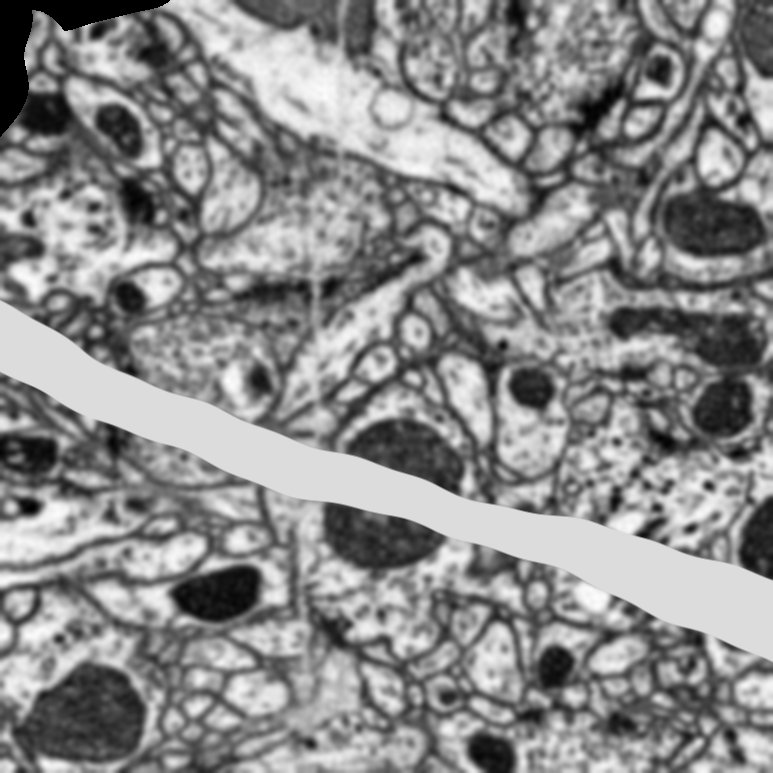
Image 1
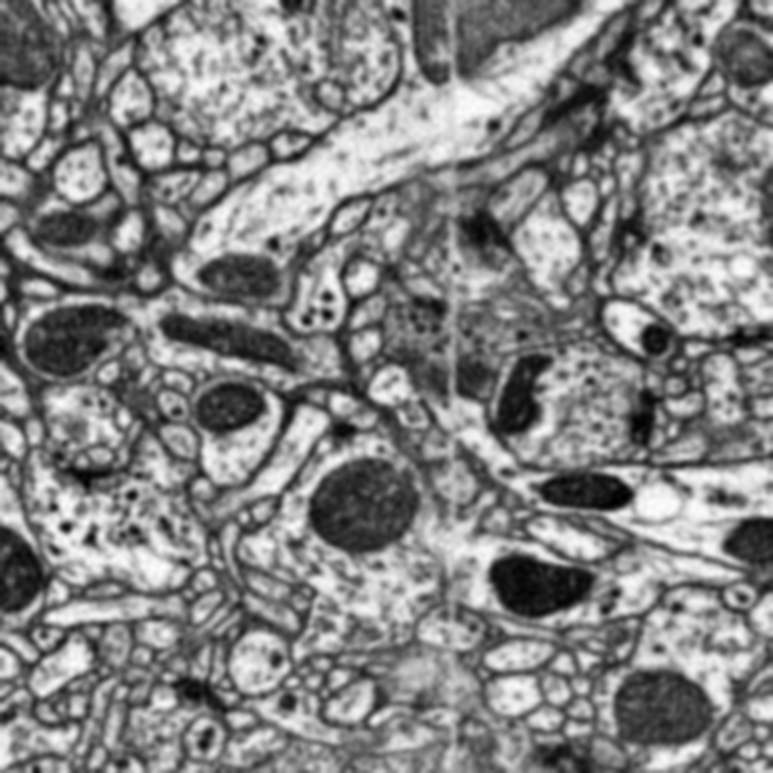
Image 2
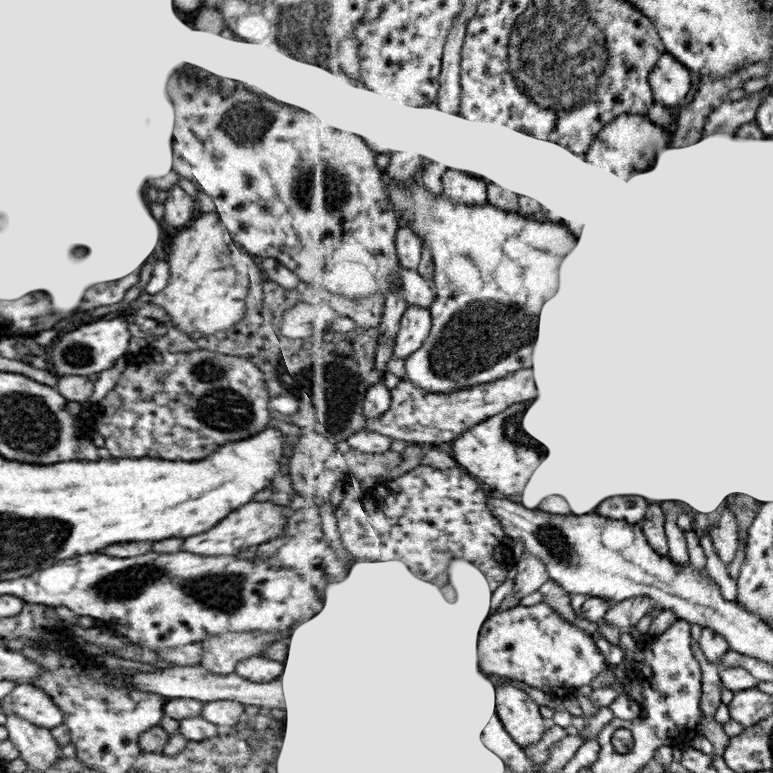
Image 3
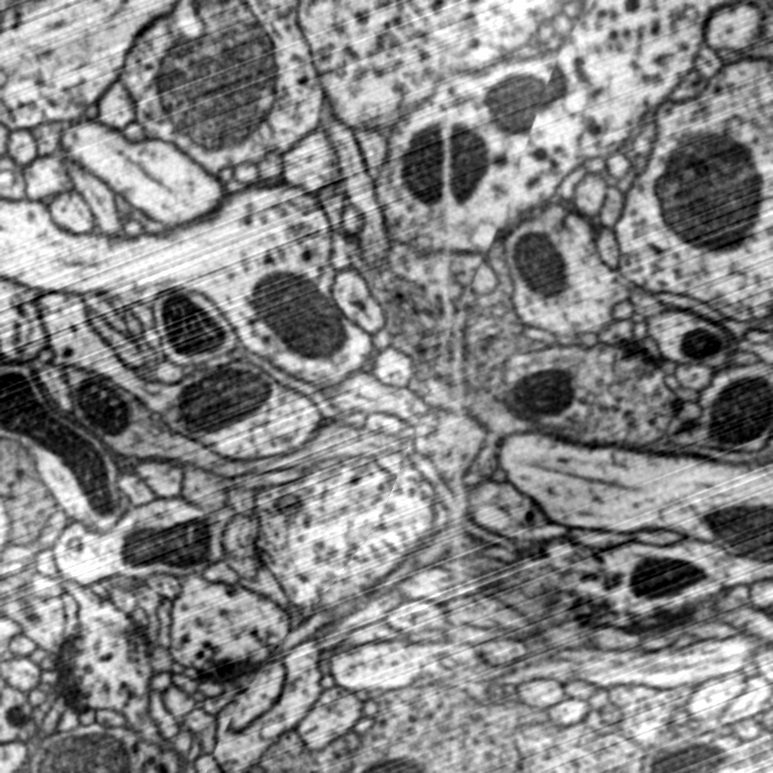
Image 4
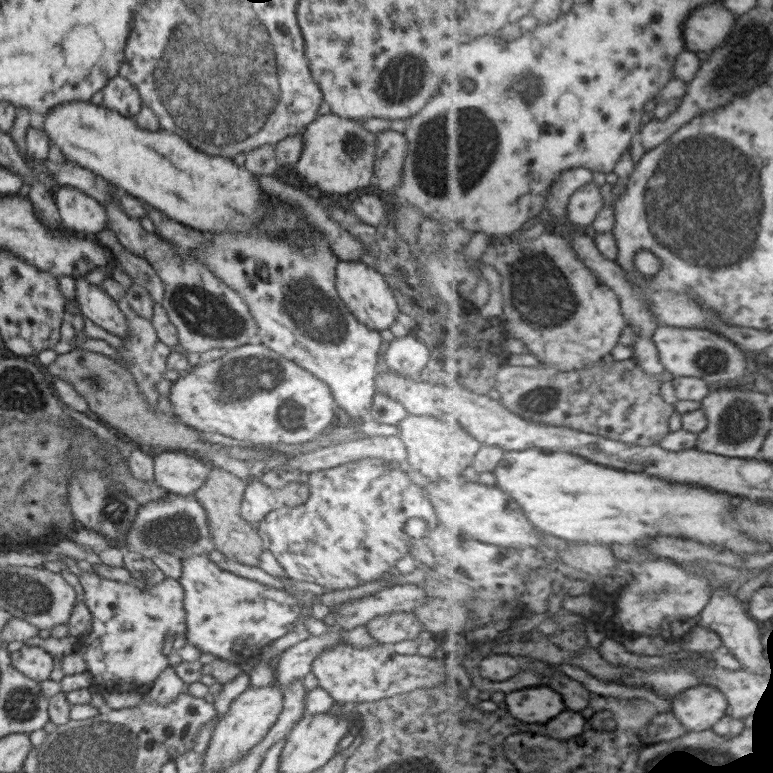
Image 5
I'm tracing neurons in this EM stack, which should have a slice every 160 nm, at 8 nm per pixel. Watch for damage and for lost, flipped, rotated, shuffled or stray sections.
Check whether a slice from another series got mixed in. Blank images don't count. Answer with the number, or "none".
none

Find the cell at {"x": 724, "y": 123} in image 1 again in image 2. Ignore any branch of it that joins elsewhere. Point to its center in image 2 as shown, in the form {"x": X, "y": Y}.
{"x": 49, "y": 147}

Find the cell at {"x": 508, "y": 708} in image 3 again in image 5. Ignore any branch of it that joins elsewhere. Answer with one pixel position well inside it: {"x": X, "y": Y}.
{"x": 251, "y": 714}

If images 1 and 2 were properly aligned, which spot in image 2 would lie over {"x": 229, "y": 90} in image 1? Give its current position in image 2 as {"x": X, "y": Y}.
{"x": 565, "y": 104}

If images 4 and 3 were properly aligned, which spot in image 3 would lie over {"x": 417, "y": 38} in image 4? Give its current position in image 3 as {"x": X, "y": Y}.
{"x": 363, "y": 22}

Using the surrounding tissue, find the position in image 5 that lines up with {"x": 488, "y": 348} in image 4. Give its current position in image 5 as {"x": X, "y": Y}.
{"x": 482, "y": 359}

